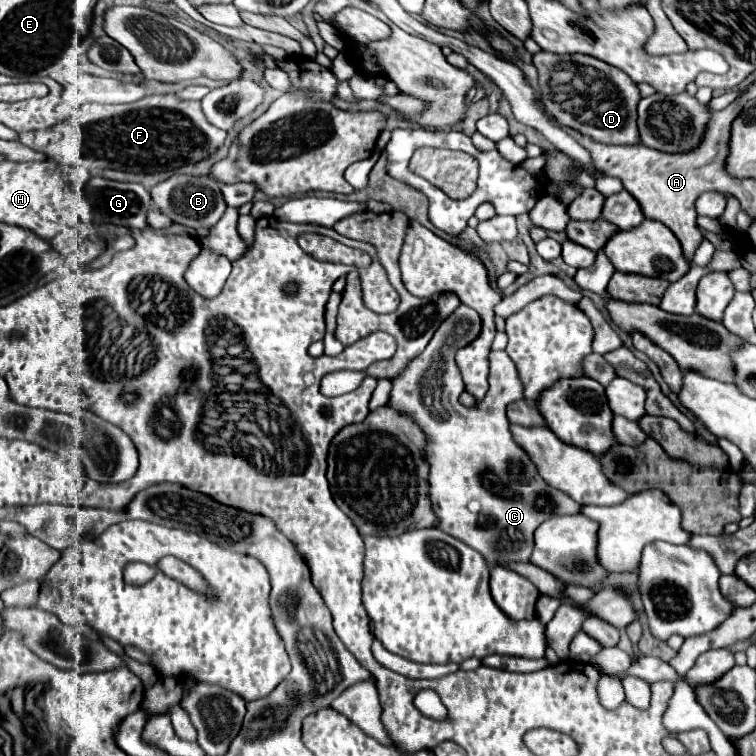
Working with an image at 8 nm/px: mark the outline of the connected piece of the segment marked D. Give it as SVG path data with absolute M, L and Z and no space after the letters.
M538 52L532 62L540 72L540 102L560 126L572 128L604 144L640 144L640 134L636 128L636 106L640 102L640 92L628 74L584 54L558 56Z

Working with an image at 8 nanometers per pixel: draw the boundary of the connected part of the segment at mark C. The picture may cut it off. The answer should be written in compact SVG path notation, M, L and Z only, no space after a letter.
M462 304L436 330L440 338L430 342L420 356L410 360L408 366L392 378L392 392L388 380L378 380L370 398L370 410L388 402L386 406L408 416L424 430L424 450L430 466L430 504L438 518L436 528L480 552L488 566L528 562L534 548L532 534L538 524L556 514L578 514L580 504L568 494L548 486L528 454L516 446L510 436L506 404L524 398L524 384L506 352L490 354L490 388L486 396L474 406L460 404L464 382L456 368L454 354L458 348L470 344L466 330L472 328L472 324L468 326L466 320L478 320L478 312Z

